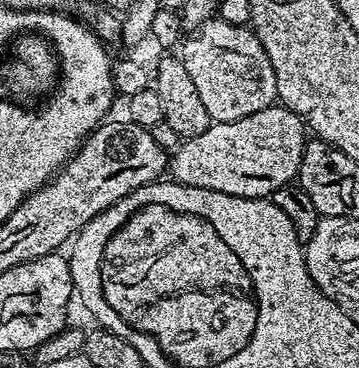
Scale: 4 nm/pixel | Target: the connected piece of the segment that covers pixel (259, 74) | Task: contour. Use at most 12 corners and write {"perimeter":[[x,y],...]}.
{"perimeter":[[212,18],[181,58],[212,121],[276,103],[250,27]]}

